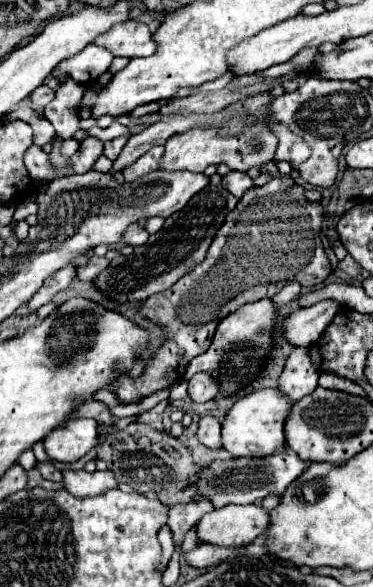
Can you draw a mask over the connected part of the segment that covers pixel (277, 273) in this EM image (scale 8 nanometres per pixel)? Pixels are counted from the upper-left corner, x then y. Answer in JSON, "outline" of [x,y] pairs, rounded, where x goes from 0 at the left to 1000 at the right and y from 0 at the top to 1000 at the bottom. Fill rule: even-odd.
{"outline":[[[745,302],[702,319],[676,319],[676,325],[660,325],[654,336],[638,342],[633,356],[611,363],[611,373],[601,376],[601,387],[579,397],[579,407],[568,411],[568,421],[558,424],[558,434],[542,448],[520,455],[504,468],[477,475],[456,492],[429,496],[391,509],[375,533],[397,543],[413,543],[445,557],[445,581],[413,605],[429,618],[402,618],[386,625],[381,642],[354,649],[343,639],[327,639],[311,646],[306,670],[327,687],[365,687],[381,676],[397,676],[461,652],[488,649],[488,639],[499,632],[499,622],[515,608],[547,601],[558,595],[558,584],[584,557],[584,550],[617,537],[622,530],[643,526],[649,520],[681,516],[708,506],[735,506],[761,486],[777,479],[799,479],[815,489],[847,489],[874,479],[874,472],[890,462],[890,451],[869,431],[863,411],[858,411],[858,387],[869,376],[869,356],[858,346],[836,346],[820,339],[820,322],[788,312],[777,302]]]}

